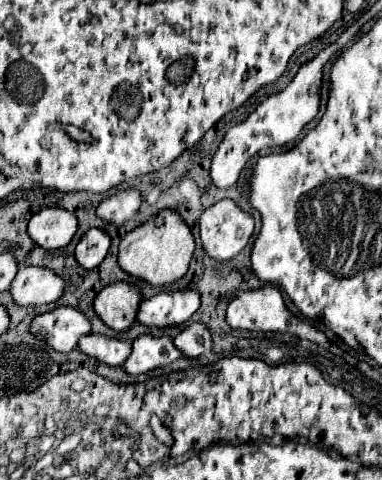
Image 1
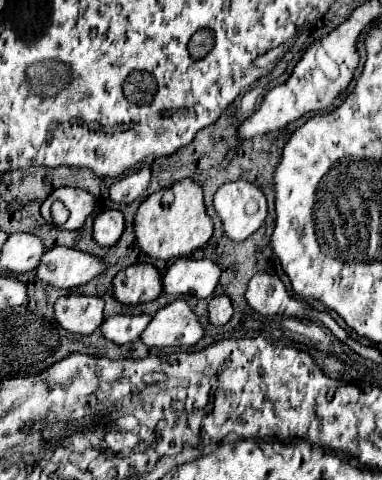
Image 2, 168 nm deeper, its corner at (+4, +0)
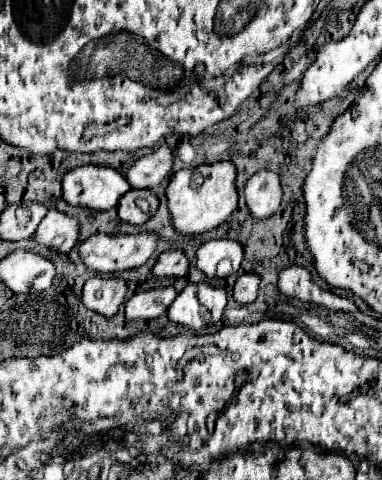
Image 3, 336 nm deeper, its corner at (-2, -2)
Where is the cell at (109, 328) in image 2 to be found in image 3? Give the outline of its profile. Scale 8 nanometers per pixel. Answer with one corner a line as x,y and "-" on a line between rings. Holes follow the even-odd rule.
160,287
160,289
150,289
144,293
136,293
128,303
126,303
126,321
144,321
150,323
152,319
160,317
166,313
168,305
174,301
176,291
172,287

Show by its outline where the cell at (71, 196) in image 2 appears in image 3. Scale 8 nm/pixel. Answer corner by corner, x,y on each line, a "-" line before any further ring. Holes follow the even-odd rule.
82,165
68,171
62,179
62,199
70,207
108,211
130,191
126,177
112,167

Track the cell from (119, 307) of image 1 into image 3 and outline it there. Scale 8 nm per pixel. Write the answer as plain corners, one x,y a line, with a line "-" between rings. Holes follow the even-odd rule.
164,251
156,265
152,267
152,277
154,279
164,279
164,277
186,277
188,273
188,257
182,251

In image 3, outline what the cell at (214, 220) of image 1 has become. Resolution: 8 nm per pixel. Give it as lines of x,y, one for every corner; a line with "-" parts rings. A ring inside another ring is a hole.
272,171
254,173
244,185
244,197
252,219
272,217
282,201
280,177

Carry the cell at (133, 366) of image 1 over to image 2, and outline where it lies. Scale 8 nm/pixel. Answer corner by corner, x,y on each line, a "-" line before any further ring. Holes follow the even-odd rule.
176,299
158,309
142,333
148,347
188,347
204,337
204,321
194,313
188,301

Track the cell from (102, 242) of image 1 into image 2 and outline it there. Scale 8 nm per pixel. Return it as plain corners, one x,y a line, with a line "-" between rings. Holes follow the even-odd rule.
106,209
94,221
94,239
100,245
114,245
124,233
124,227
124,213
118,209

